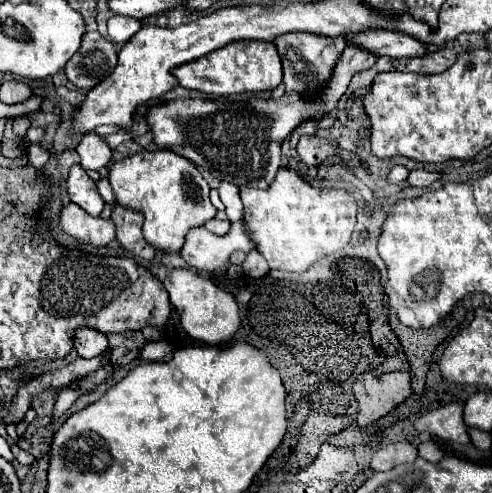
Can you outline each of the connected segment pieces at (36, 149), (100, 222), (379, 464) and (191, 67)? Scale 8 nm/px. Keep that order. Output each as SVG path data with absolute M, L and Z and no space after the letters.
M30 144L30 148L28 148L28 162L30 162L34 168L42 170L48 158L50 158L48 150L44 150L40 144Z
M66 204L60 214L60 228L74 236L80 242L88 242L94 246L106 246L110 240L116 238L116 226L112 220L104 218L90 218L82 208L76 204Z
M402 440L402 442L394 442L388 444L384 448L380 448L374 456L372 456L372 470L374 472L388 472L398 464L406 464L406 462L414 462L418 456L416 446L410 440Z
M238 40L238 42L226 44L220 50L210 52L208 56L176 66L172 70L172 76L184 88L192 88L204 94L214 94L214 96L258 92L258 90L272 90L282 82L282 62L272 42Z

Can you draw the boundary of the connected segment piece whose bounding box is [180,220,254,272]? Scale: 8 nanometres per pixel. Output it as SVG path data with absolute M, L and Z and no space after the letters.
M242 220L231 224L226 236L216 236L208 232L204 226L192 228L186 234L186 242L180 250L180 256L186 260L186 264L198 272L214 272L216 268L222 268L228 264L228 258L232 252L254 248L254 242L250 236L246 236L246 230L242 228Z

